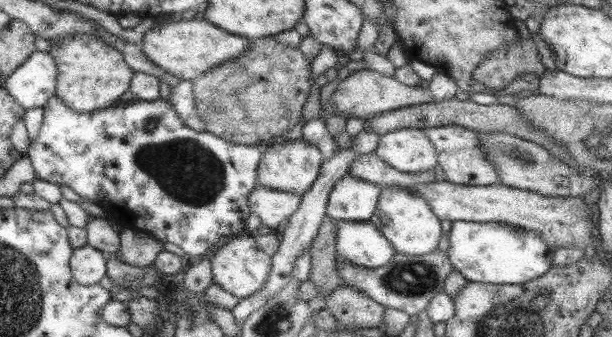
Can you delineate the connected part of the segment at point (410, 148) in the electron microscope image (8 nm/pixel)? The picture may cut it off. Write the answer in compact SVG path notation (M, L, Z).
M402 128L385 132L373 151L388 167L405 174L433 169L436 154L423 130Z

